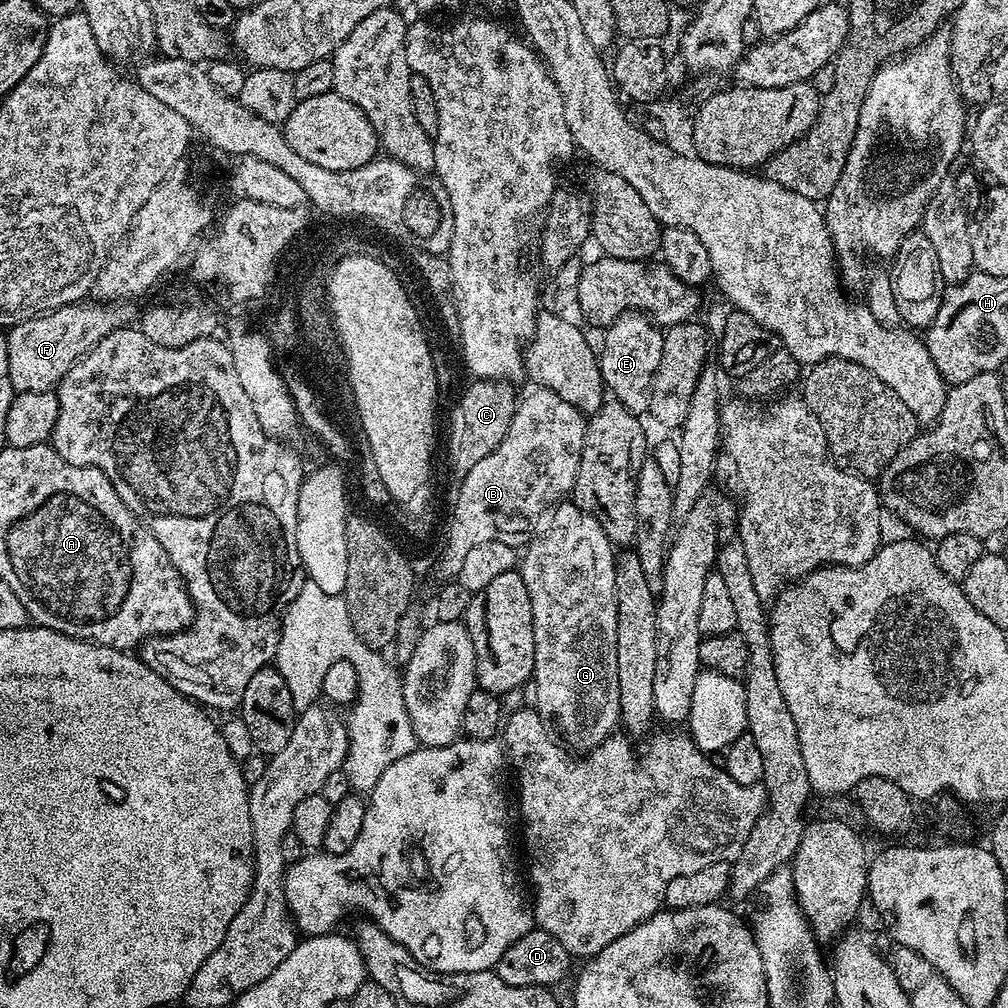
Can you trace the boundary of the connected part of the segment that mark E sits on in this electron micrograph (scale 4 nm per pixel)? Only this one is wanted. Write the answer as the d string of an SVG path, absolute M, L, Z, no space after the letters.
M629 310L603 329L602 336L604 349L599 349L598 359L605 389L610 393L611 399L626 406L626 410L637 414L647 413L652 379L658 370L658 362L662 362L664 332L652 323L650 316Z

